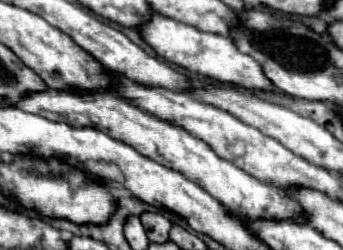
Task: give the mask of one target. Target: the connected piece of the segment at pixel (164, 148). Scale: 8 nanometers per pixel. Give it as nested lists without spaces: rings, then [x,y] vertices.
[[[44,90],[44,92],[32,92],[30,100],[22,100],[16,104],[20,110],[38,114],[42,118],[54,120],[54,122],[66,122],[74,128],[96,128],[104,134],[122,140],[130,144],[134,150],[138,150],[142,156],[148,156],[150,160],[172,168],[176,172],[182,172],[186,178],[202,186],[206,192],[210,192],[216,200],[220,200],[230,212],[242,214],[250,220],[292,220],[296,224],[306,224],[306,212],[294,200],[292,196],[284,194],[282,190],[264,184],[256,180],[254,176],[246,174],[232,162],[220,158],[206,142],[192,136],[188,130],[182,130],[180,126],[174,126],[170,122],[164,122],[152,114],[146,114],[138,110],[134,104],[128,104],[124,98],[108,92],[62,92],[62,90]]]

